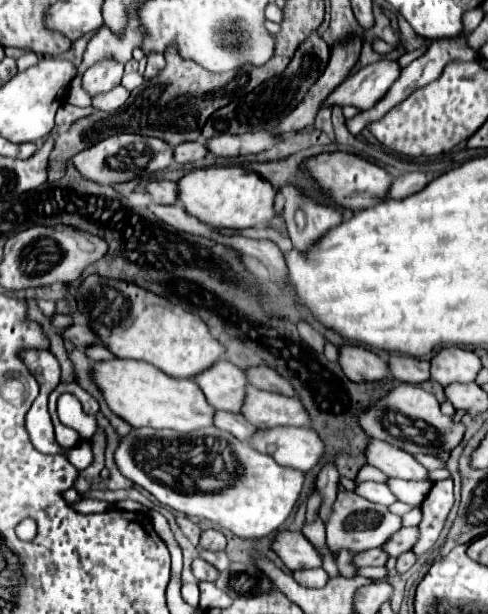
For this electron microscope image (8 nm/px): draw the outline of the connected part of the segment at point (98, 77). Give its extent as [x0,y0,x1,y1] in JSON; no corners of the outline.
[81,60,123,98]

